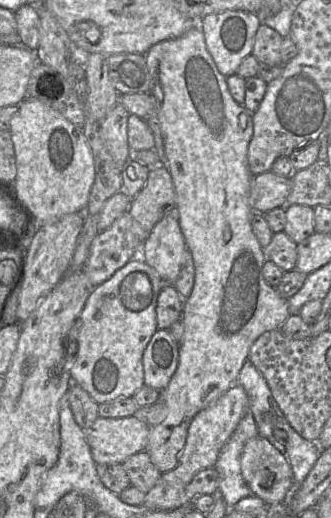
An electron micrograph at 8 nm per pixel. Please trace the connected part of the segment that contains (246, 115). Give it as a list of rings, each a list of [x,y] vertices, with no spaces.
[[[202,19],[193,20],[193,27],[185,34],[178,38],[163,40],[152,45],[145,55],[146,64],[151,77],[149,94],[155,101],[156,116],[164,142],[165,166],[172,177],[175,189],[175,214],[185,238],[186,246],[192,255],[195,270],[194,286],[190,295],[184,299],[182,313],[184,332],[179,343],[178,367],[171,377],[167,387],[160,391],[160,400],[167,408],[167,415],[160,424],[150,426],[151,431],[148,445],[145,450],[148,452],[152,463],[161,473],[168,472],[177,466],[179,457],[186,443],[190,423],[194,416],[202,409],[209,406],[232,385],[237,384],[239,372],[244,363],[247,361],[249,350],[256,339],[266,331],[280,329],[286,319],[290,316],[288,299],[282,297],[277,291],[277,288],[269,285],[263,276],[263,265],[267,259],[266,251],[263,247],[261,247],[251,226],[251,219],[254,210],[250,204],[250,192],[254,176],[249,170],[248,146],[253,135],[254,112],[248,111],[244,105],[238,104],[231,96],[227,86],[226,77],[218,71],[206,48],[205,37],[202,30]]]

